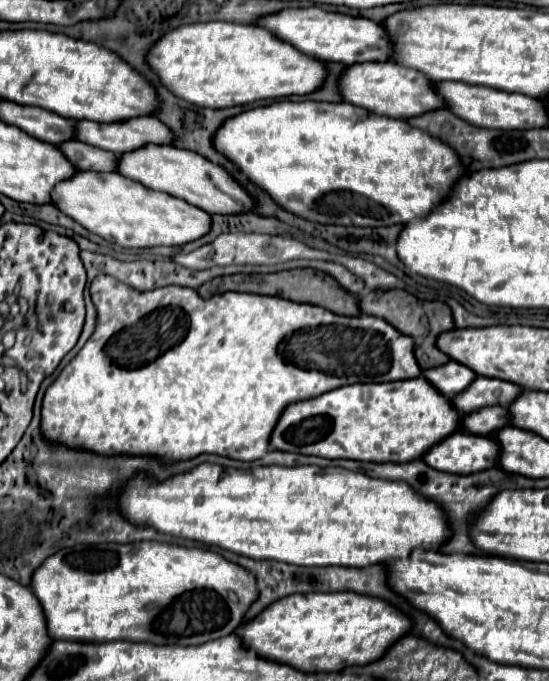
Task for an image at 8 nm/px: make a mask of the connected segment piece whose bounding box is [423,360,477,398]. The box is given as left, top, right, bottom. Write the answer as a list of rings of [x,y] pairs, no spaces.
[[[449,360],[447,364],[439,368],[431,368],[423,374],[439,392],[443,392],[449,398],[455,398],[457,394],[461,394],[477,378],[473,370],[469,370],[467,366],[455,360]]]

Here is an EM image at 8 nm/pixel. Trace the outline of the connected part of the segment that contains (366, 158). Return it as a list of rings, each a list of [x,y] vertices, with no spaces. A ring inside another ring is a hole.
[[[279,100],[267,106],[249,108],[227,118],[217,128],[213,146],[283,210],[317,224],[355,224],[373,228],[407,224],[429,214],[445,192],[449,192],[449,186],[463,174],[457,154],[453,154],[447,144],[441,144],[441,140],[409,126],[405,120],[369,114],[347,102]]]

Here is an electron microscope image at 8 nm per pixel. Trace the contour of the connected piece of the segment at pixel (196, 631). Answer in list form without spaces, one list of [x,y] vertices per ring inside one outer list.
[[[131,542],[131,544],[97,544],[95,546],[73,546],[63,548],[61,552],[55,552],[33,572],[33,580],[29,584],[31,592],[39,600],[45,620],[47,620],[47,634],[53,640],[79,640],[79,642],[111,642],[111,640],[129,640],[129,642],[149,642],[149,644],[177,644],[177,646],[201,646],[209,640],[217,640],[223,636],[229,636],[243,620],[243,614],[247,612],[249,604],[257,598],[257,582],[255,576],[249,574],[249,570],[227,562],[223,556],[201,550],[201,548],[185,548],[177,544],[165,544],[165,542]]]

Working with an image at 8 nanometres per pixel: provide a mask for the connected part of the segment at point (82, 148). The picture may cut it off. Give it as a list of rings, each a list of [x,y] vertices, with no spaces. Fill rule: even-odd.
[[[69,140],[59,144],[59,150],[77,170],[95,170],[95,172],[113,172],[115,170],[115,154],[89,146],[79,140]]]

